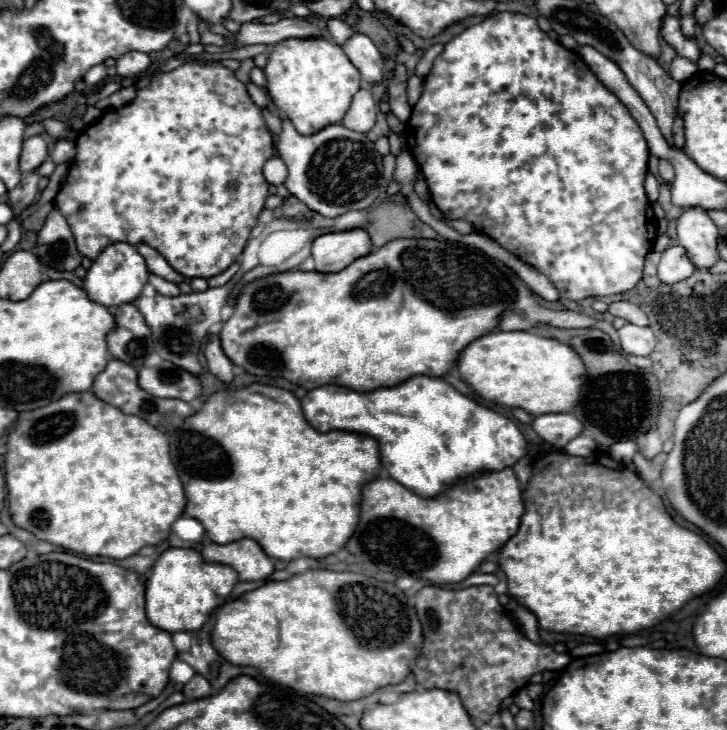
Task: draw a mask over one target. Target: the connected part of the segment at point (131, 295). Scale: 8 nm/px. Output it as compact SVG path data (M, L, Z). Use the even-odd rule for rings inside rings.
M113 242L89 266L85 276L85 290L93 302L111 308L111 306L133 302L141 294L147 282L147 276L149 276L149 270L145 266L143 256L137 252L137 248L127 242Z

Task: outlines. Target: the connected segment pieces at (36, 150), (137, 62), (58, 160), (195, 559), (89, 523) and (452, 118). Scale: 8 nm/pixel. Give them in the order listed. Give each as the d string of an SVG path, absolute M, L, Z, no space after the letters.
M31 136L23 142L23 152L19 158L21 172L35 170L47 158L47 142L43 136Z
M131 50L127 54L123 54L121 58L117 58L117 74L123 76L123 78L129 78L129 76L137 76L141 72L145 72L151 64L151 58L145 54L145 52L137 52L137 50Z
M57 140L51 152L51 160L55 164L63 164L63 162L71 162L73 158L75 158L75 144L67 140Z
M167 548L153 564L145 582L147 618L153 626L165 632L195 632L211 616L211 612L223 604L233 586L237 584L237 572L225 564L209 564L193 548Z
M77 392L77 394L67 394L43 408L35 408L31 412L21 412L17 418L17 426L9 430L7 436L7 454L5 454L5 480L7 480L7 500L9 500L9 514L15 526L29 530L35 534L39 540L51 542L55 546L61 546L73 554L81 556L105 556L113 560L123 560L133 554L137 554L143 546L155 546L163 542L169 532L171 524L183 514L185 508L185 494L181 480L177 476L177 470L173 468L171 456L169 456L169 442L167 436L161 434L157 428L141 420L139 416L129 416L123 414L119 408L99 400L93 392Z
M501 12L485 18L483 22L455 36L437 56L433 64L433 74L429 72L429 76L425 78L423 94L419 102L413 106L413 114L407 122L407 144L411 146L411 152L421 172L425 174L429 194L443 212L443 216L447 220L471 222L479 234L493 238L507 252L519 256L525 264L545 274L555 284L561 298L583 300L589 296L621 294L633 290L637 282L643 278L645 256L651 252L653 242L657 238L657 218L643 188L649 160L647 140L639 124L627 112L627 108L619 102L619 98L613 92L609 92L599 82L599 78L587 68L581 56L573 54L559 42L553 42L543 30L539 30L535 18L525 14Z

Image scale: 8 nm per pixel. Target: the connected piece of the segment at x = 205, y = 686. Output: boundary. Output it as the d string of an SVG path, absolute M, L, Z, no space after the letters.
M193 676L185 688L183 688L183 694L187 700L197 700L197 698L205 698L211 694L211 684L203 678L203 676Z

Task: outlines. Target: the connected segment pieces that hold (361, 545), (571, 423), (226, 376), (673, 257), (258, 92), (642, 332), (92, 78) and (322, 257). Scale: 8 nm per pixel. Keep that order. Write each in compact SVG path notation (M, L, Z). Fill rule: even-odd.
M511 468L479 472L455 482L435 498L423 498L393 478L375 478L361 488L361 514L347 550L395 576L409 574L435 584L465 580L517 530L523 516L521 488ZM437 536L437 562L435 538Z
M569 412L543 414L533 422L533 430L549 444L557 448L565 448L569 440L583 434L583 424Z
M217 334L209 336L207 348L205 348L205 358L207 358L207 366L209 366L211 374L215 374L223 382L231 382L231 378L233 378L233 362L223 354Z
M671 246L661 256L657 276L663 284L675 284L675 282L689 278L693 274L693 270L695 270L695 266L689 260L685 248L683 246Z
M247 82L247 92L249 92L251 100L253 100L259 108L265 108L265 106L267 106L267 96L265 96L265 92L263 92L261 88L257 88L253 82Z
M625 324L619 330L621 338L621 348L627 354L635 356L649 356L655 348L655 334L649 326L635 326L635 324Z
M97 64L97 66L93 66L93 68L87 70L87 74L83 76L83 80L85 80L87 86L95 86L95 84L99 84L105 76L107 76L105 64Z
M361 228L323 234L313 242L315 268L325 274L339 272L367 254L371 254L371 236Z

